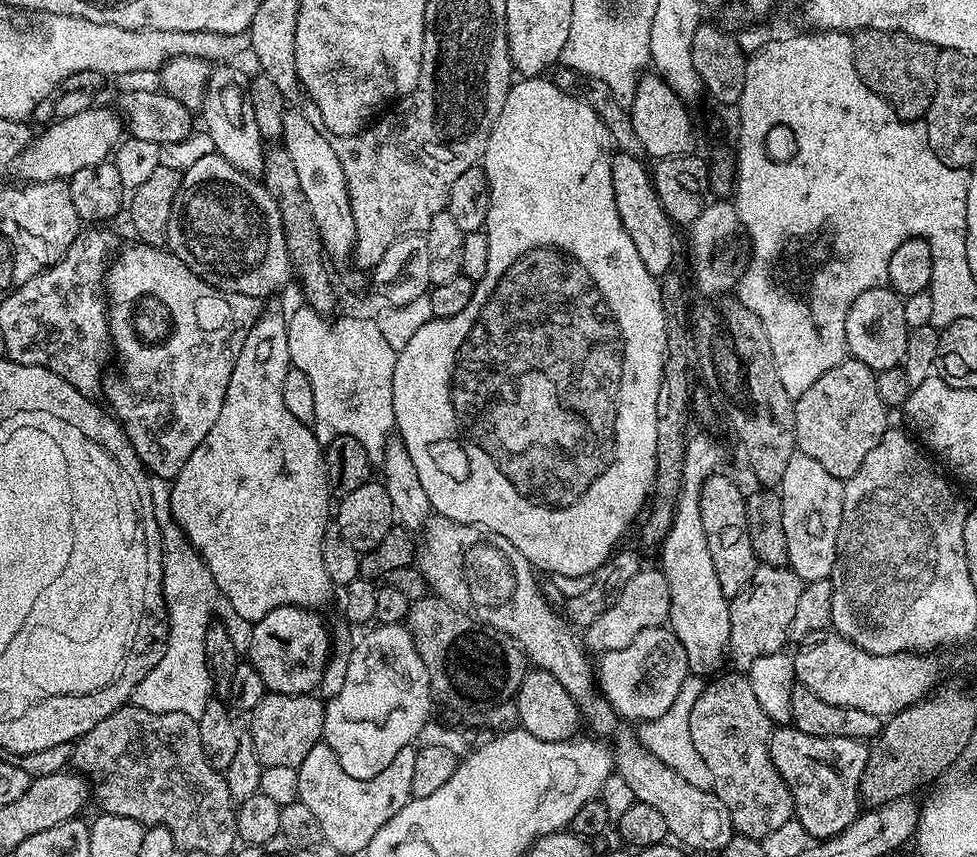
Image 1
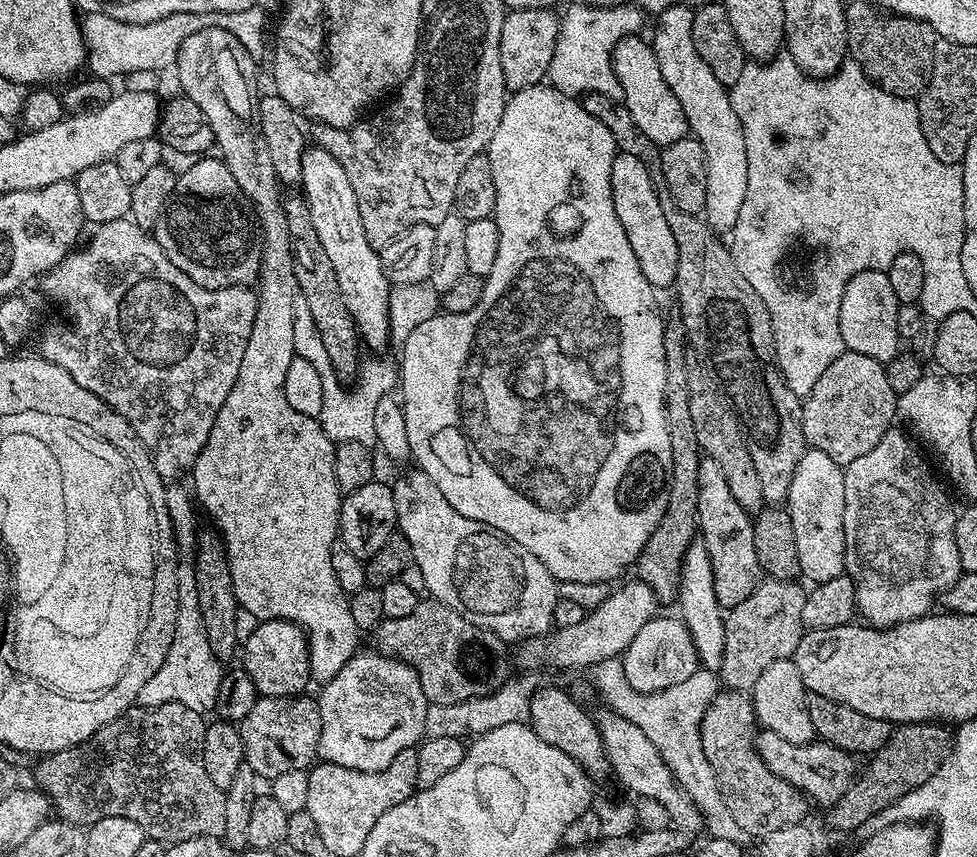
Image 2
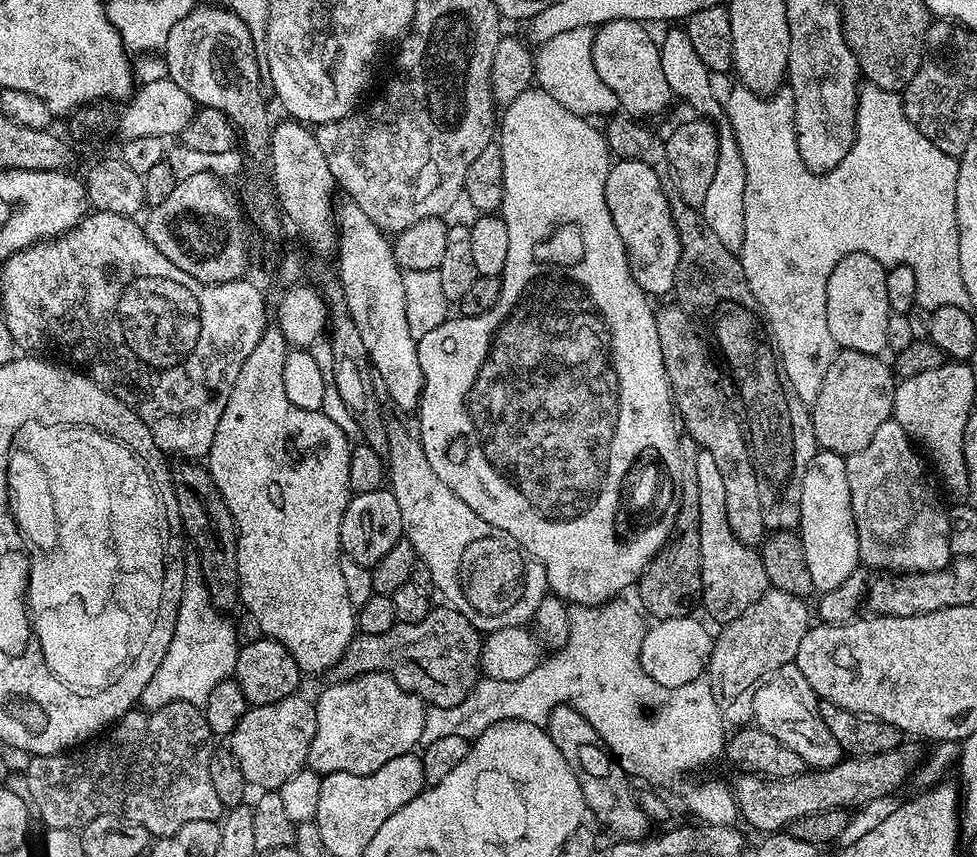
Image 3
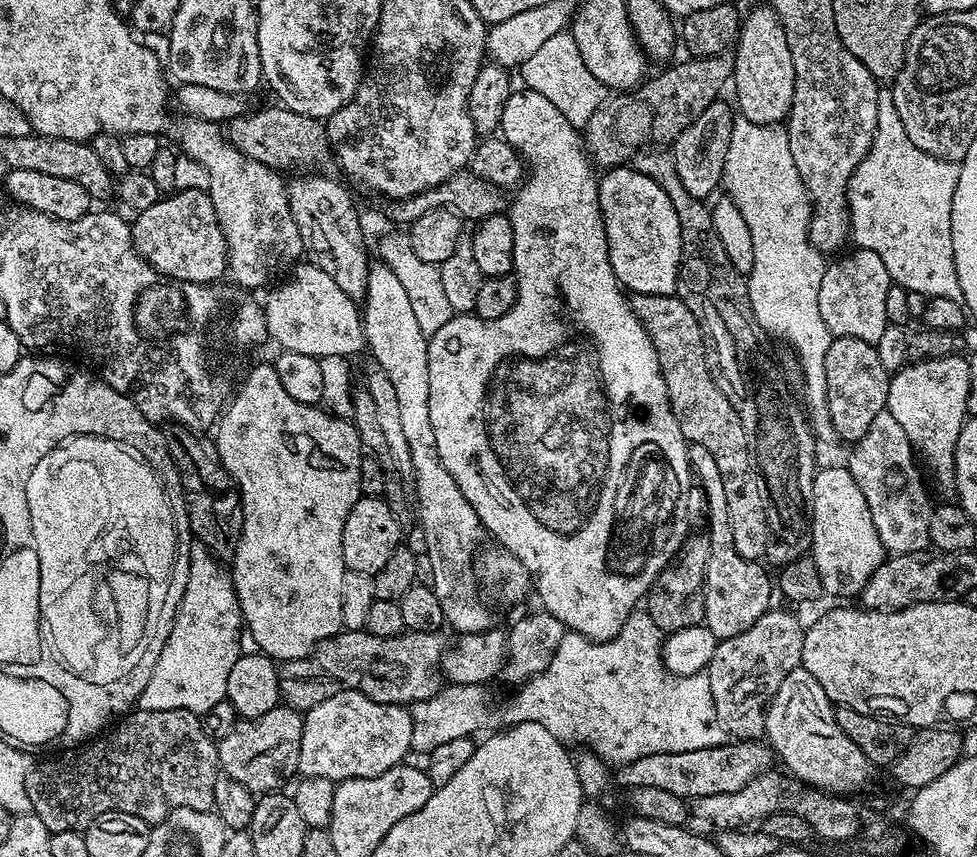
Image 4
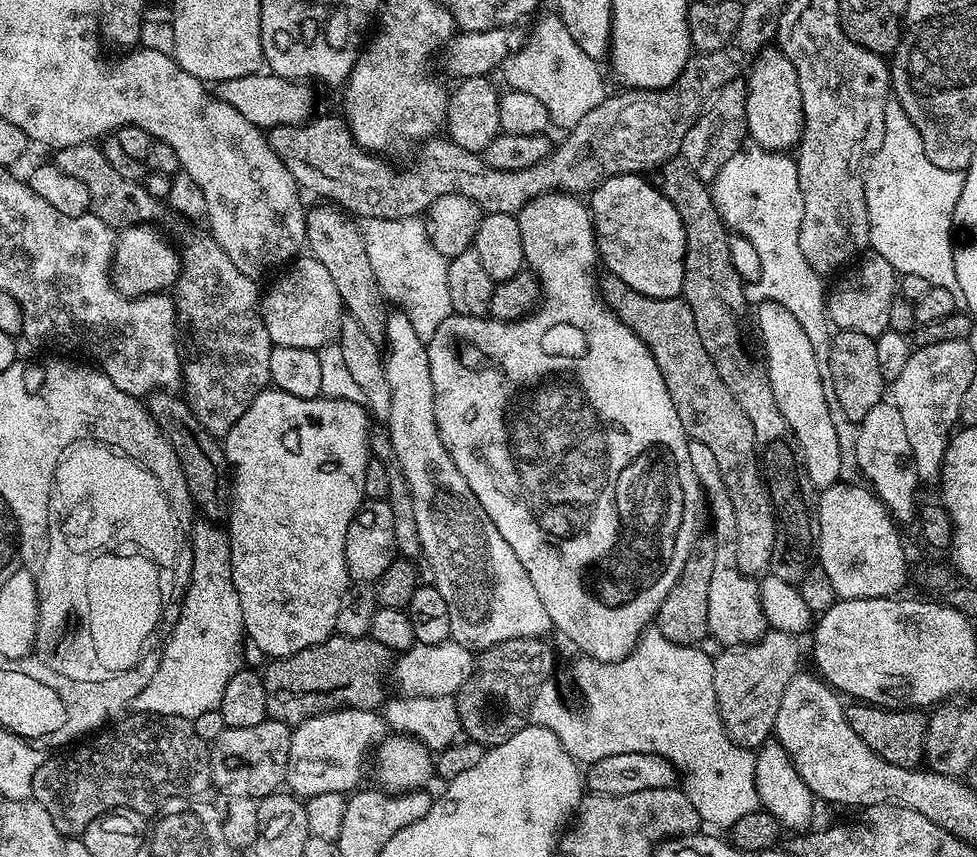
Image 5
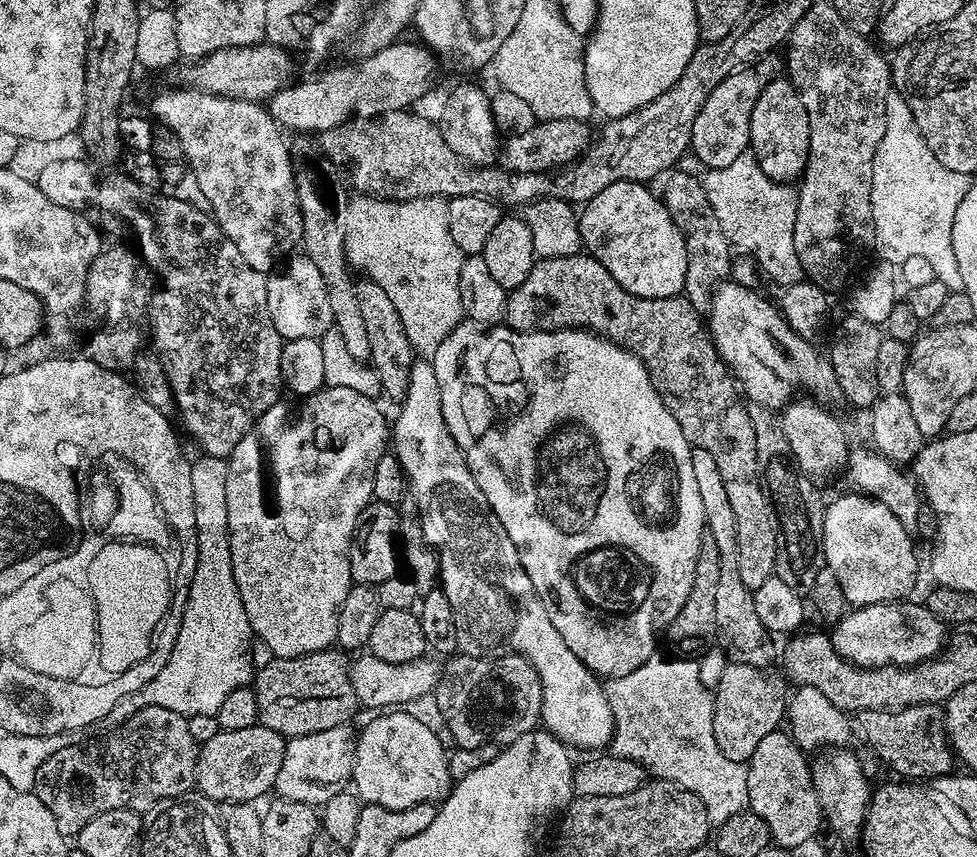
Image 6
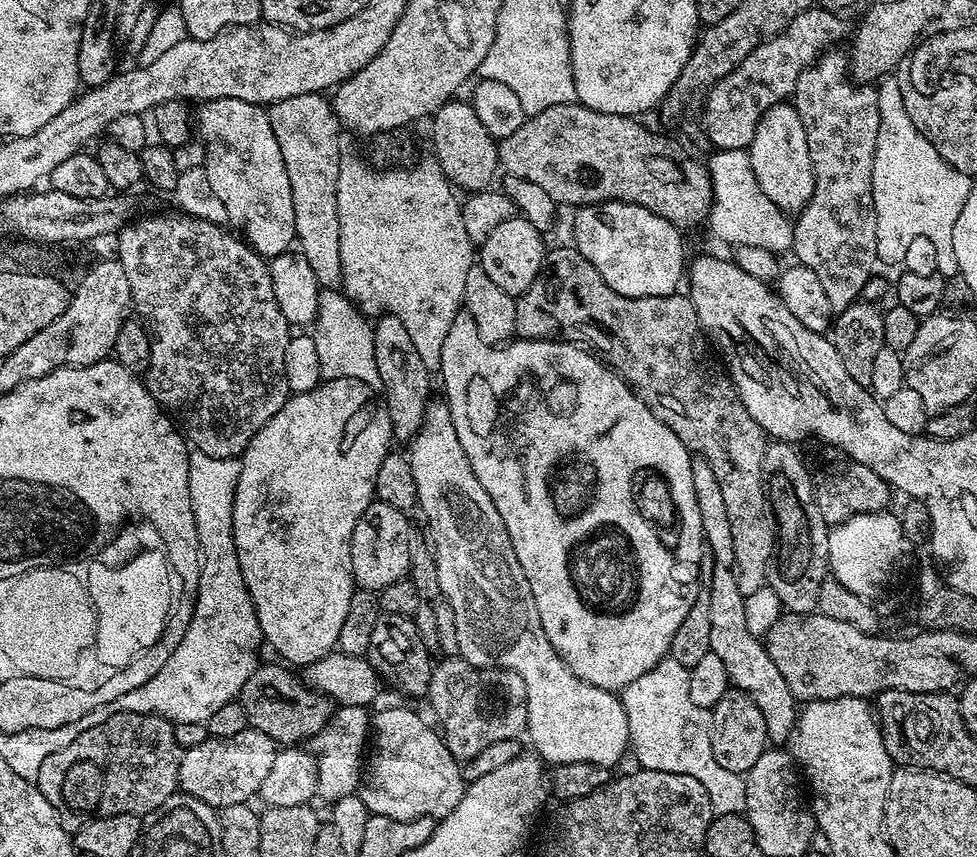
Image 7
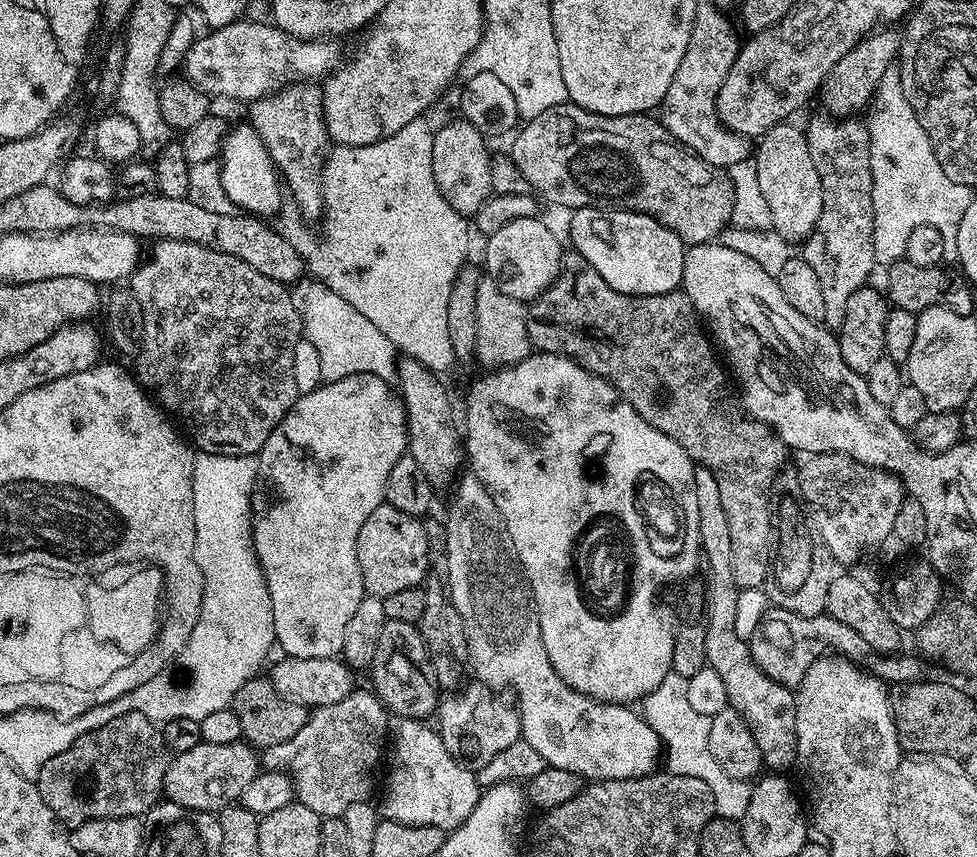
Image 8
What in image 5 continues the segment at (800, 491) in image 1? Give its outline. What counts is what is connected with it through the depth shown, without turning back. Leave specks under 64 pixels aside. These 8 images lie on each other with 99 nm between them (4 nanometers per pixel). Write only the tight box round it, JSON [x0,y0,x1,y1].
[816,482,908,600]

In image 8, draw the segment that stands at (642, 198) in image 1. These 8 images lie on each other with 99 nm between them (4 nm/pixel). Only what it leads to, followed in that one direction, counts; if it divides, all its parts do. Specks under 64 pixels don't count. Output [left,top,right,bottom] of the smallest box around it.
[568,208,686,296]

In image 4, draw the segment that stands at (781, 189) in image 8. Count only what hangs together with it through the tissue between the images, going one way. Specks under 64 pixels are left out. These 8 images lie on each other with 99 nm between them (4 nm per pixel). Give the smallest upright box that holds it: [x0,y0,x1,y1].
[734,6,794,124]

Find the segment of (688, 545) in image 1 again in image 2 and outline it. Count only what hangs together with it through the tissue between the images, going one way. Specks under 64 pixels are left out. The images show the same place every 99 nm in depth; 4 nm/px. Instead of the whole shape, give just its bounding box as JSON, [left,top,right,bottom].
[679,542,726,673]

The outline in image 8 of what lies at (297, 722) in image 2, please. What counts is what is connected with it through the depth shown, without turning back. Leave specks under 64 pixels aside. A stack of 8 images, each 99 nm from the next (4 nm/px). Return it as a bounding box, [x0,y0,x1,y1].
[163,739,262,814]

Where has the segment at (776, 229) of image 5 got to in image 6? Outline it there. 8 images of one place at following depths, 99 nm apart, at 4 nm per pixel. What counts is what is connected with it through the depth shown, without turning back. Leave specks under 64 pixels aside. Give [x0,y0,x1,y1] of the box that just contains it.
[702,151,802,286]

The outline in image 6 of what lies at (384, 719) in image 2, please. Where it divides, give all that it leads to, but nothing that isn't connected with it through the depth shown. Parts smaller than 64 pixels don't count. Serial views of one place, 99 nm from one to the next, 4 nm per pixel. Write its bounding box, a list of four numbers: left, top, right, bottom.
[275,724,357,806]

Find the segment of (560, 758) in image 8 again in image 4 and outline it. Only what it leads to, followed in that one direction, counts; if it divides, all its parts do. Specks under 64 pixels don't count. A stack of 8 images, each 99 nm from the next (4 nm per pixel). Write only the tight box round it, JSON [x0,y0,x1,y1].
[362,262,494,634]

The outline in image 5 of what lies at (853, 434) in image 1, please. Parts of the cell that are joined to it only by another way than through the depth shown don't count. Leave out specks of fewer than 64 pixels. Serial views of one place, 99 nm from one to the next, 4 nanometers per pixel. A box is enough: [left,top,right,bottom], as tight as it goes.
[826,330,886,422]

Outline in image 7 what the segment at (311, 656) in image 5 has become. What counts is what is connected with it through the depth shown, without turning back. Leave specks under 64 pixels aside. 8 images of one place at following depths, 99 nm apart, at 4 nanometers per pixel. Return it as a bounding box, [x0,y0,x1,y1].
[238,663,333,746]

